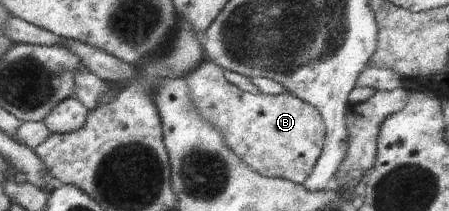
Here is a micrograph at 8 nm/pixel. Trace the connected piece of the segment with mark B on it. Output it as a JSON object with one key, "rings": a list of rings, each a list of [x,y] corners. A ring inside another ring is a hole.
{"rings":[[[210,59],[184,77],[190,85],[197,110],[222,134],[225,146],[250,169],[269,178],[282,178],[303,184],[316,165],[325,138],[320,112],[290,92],[266,95],[238,89],[226,81],[225,69]]]}

